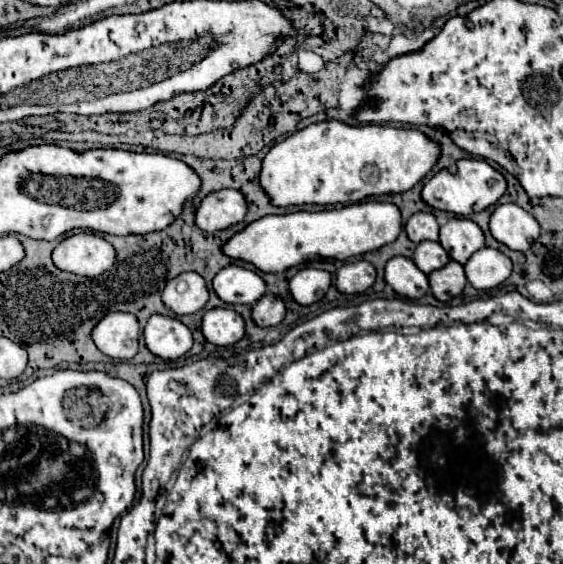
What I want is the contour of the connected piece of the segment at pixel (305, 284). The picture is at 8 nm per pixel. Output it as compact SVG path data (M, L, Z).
M302 268L292 280L290 280L290 294L292 298L302 304L310 306L324 298L332 282L332 276L326 270L314 270L314 268Z

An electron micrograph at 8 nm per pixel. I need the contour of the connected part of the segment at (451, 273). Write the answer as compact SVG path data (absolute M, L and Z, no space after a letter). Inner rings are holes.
M450 260L446 268L440 268L438 272L430 272L428 280L430 280L434 298L440 302L448 302L450 298L458 296L466 286L464 268L454 260Z

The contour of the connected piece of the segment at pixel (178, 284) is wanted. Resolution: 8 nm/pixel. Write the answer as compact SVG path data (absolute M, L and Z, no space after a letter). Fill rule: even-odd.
M182 272L162 292L162 302L174 314L194 314L208 302L208 288L196 272Z

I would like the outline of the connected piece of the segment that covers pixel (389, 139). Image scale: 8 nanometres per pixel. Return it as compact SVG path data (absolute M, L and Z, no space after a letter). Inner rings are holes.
M318 122L304 130L294 132L282 142L276 142L262 160L260 186L274 206L302 206L302 204L354 204L368 196L398 194L410 190L418 184L436 164L440 156L440 146L426 138L418 130L390 128L376 124L348 126L344 122Z

